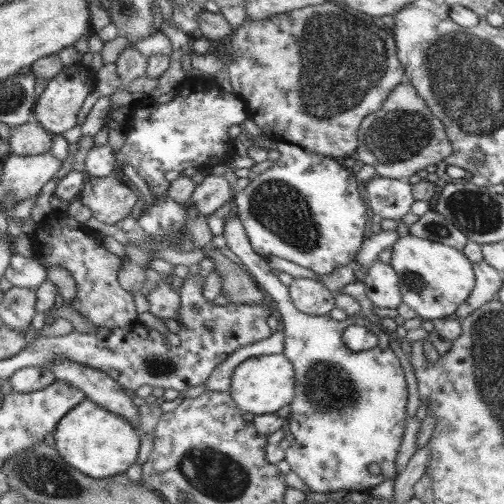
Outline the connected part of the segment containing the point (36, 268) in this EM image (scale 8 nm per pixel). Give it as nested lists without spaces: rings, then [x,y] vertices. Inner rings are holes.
[[[15,252],[10,257],[10,262],[4,277],[7,278],[14,287],[37,289],[47,278],[44,266],[33,257],[26,258]]]

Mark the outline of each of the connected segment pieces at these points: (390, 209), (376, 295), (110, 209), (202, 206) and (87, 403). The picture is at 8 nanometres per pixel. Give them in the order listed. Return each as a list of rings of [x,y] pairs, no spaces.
[[[374,176],[364,184],[364,192],[370,210],[384,218],[398,221],[410,212],[415,201],[412,187],[408,180],[388,179]]]
[[[376,259],[364,277],[364,292],[378,308],[397,308],[402,304],[400,277],[392,265]]]
[[[88,176],[77,200],[88,205],[92,216],[106,224],[115,225],[132,212],[137,196],[116,176]]]
[[[206,173],[204,180],[200,184],[196,184],[196,188],[191,194],[190,206],[196,207],[201,215],[209,215],[218,210],[218,208],[221,208],[221,206],[224,206],[226,202],[231,202],[233,196],[232,188],[223,175],[217,176]]]
[[[84,399],[76,404],[66,416],[56,424],[54,432],[56,451],[72,468],[92,476],[104,479],[126,472],[137,462],[140,452],[140,435],[132,423],[100,407],[91,400]]]

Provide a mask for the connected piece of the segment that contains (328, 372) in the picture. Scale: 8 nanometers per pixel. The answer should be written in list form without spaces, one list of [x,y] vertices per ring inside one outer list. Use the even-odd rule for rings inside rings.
[[[231,212],[224,219],[224,232],[228,248],[240,258],[248,268],[249,275],[257,282],[272,303],[272,309],[281,315],[280,329],[284,332],[284,351],[281,353],[290,360],[294,368],[294,398],[290,401],[288,430],[294,436],[292,446],[285,450],[284,460],[290,465],[300,480],[314,492],[368,492],[383,481],[396,479],[399,476],[397,456],[405,434],[406,404],[408,388],[400,360],[389,344],[389,335],[381,325],[377,325],[362,314],[335,320],[330,315],[316,316],[300,312],[292,303],[289,287],[284,285],[277,275],[272,273],[266,258],[256,254],[242,226],[240,219]],[[351,324],[365,326],[379,338],[379,343],[370,350],[354,352],[342,340],[342,333]],[[374,463],[380,467],[382,474],[374,476],[368,471],[368,465]]]

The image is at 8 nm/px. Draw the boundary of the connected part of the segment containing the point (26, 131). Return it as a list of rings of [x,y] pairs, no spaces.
[[[38,121],[11,128],[9,140],[11,154],[18,156],[34,156],[51,152],[52,133],[40,126]]]

